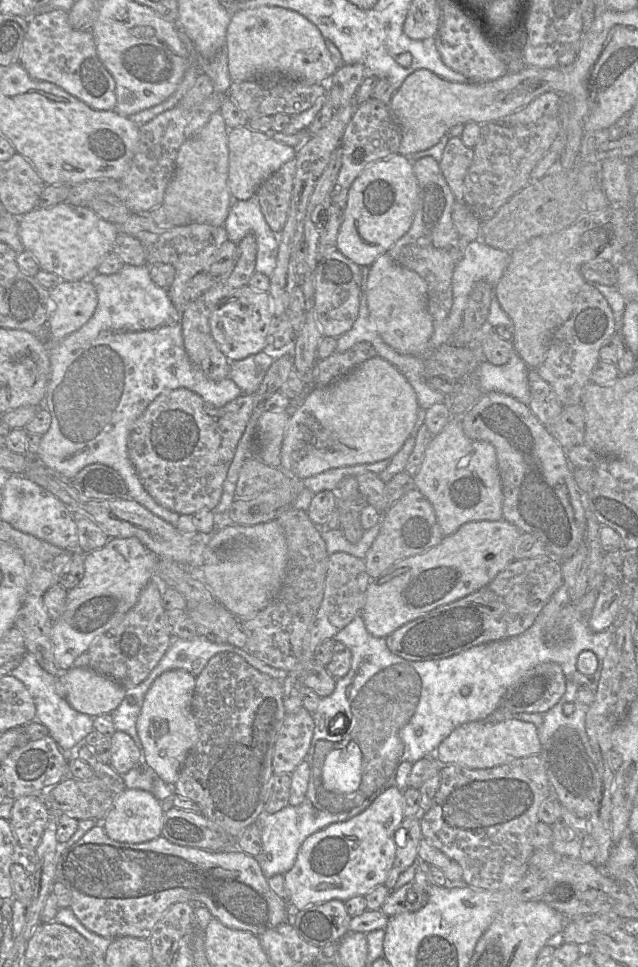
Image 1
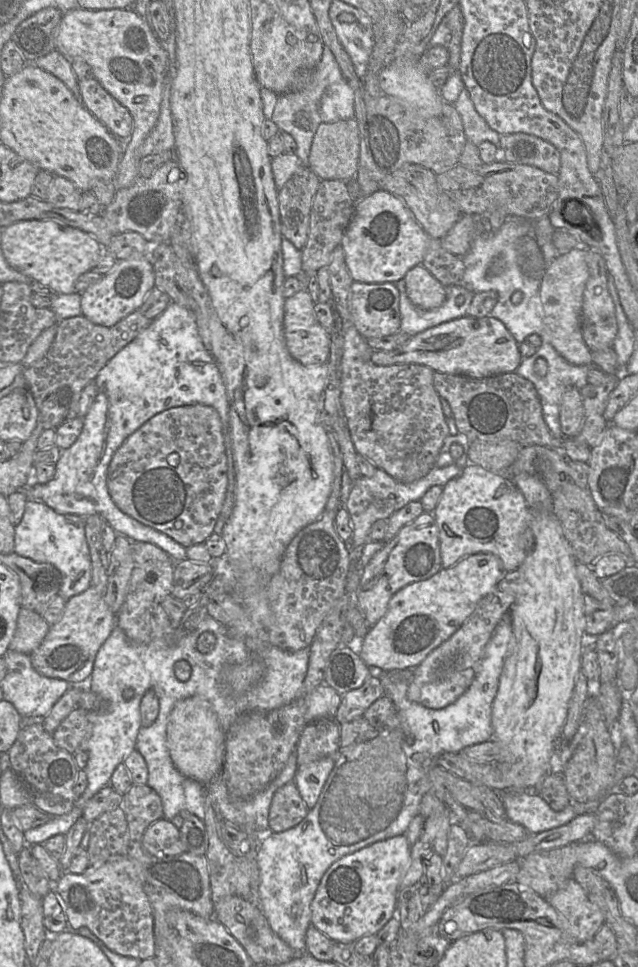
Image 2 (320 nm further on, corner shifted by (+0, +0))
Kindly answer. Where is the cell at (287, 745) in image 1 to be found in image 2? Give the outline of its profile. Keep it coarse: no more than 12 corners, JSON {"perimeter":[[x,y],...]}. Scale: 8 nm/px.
{"perimeter":[[335,716],[307,722],[295,747],[297,765],[334,756]]}

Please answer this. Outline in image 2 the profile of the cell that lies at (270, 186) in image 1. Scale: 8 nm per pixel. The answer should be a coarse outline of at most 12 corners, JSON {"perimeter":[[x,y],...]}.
{"perimeter":[[304,167],[278,191],[282,236],[308,240],[320,182]]}

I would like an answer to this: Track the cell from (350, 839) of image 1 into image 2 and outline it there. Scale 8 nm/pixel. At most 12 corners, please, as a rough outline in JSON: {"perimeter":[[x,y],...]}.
{"perimeter":[[405,834],[336,860],[311,902],[333,942],[377,935],[396,916]]}

